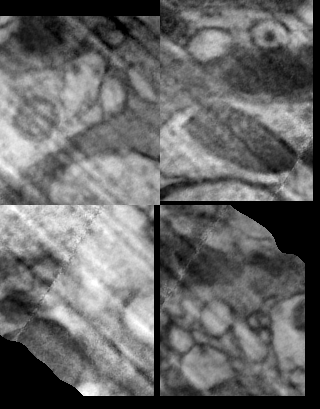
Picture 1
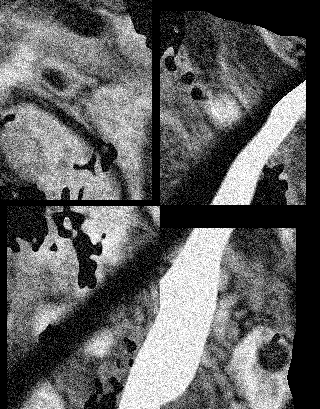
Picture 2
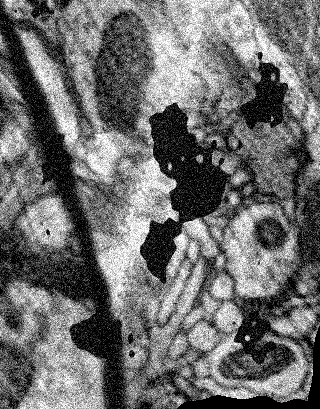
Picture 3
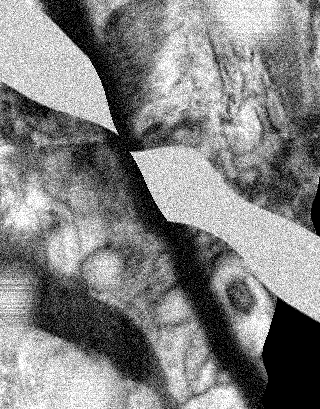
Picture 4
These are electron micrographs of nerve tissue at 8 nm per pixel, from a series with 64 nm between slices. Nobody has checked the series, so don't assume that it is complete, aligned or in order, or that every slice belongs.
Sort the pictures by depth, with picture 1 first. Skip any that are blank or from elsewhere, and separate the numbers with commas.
1, 2, 3, 4

